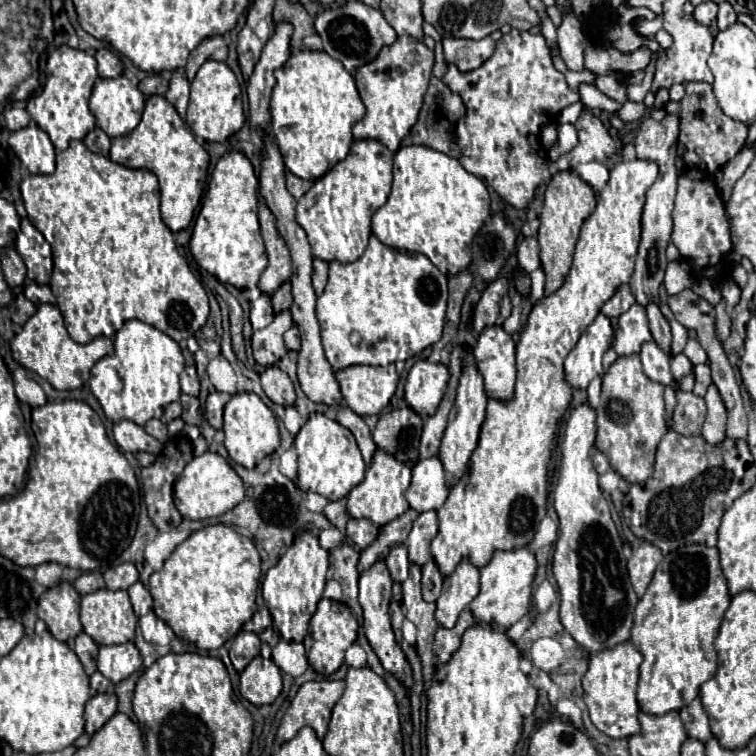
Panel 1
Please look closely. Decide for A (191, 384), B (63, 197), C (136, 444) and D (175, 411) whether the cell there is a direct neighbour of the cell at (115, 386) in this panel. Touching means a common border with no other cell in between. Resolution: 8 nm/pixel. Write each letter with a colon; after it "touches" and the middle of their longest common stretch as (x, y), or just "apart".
A: touches (179, 377)
B: touches (147, 324)
C: touches (130, 421)
D: touches (167, 406)

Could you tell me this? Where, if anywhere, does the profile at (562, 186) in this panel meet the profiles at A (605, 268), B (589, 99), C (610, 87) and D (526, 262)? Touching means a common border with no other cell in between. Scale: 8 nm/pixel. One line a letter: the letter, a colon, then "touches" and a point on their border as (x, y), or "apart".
A: touches (573, 252)
B: apart
C: apart
D: touches (539, 250)

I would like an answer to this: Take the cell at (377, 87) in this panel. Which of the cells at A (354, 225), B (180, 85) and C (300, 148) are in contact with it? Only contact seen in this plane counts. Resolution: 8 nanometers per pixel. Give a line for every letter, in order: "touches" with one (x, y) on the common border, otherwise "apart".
A: touches (379, 142)
B: apart
C: touches (361, 102)

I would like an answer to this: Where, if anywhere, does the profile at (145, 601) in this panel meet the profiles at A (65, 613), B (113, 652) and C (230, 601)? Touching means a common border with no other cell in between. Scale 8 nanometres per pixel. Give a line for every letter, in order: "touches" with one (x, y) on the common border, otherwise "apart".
A: apart
B: apart
C: touches (151, 596)

